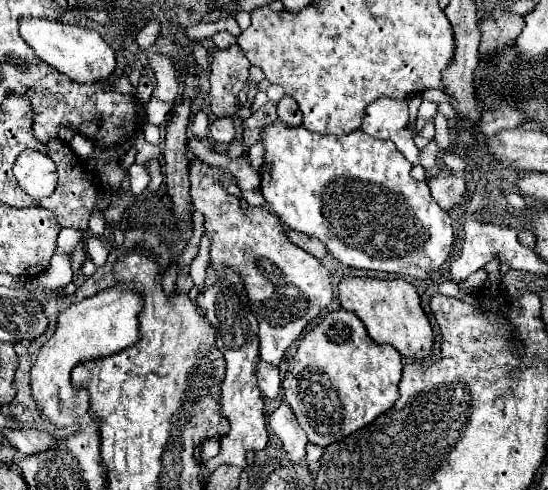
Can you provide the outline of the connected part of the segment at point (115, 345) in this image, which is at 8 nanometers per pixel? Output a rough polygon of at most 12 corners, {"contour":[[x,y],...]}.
{"contour":[[139,291],[67,307],[31,369],[55,425],[87,419],[71,369],[139,341]]}

